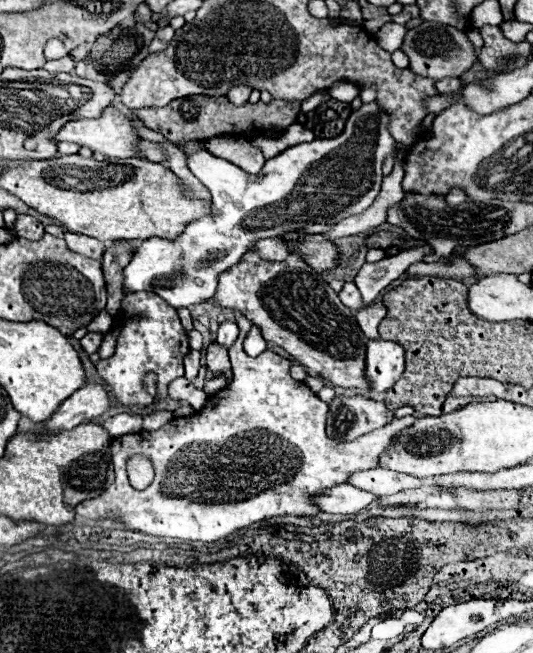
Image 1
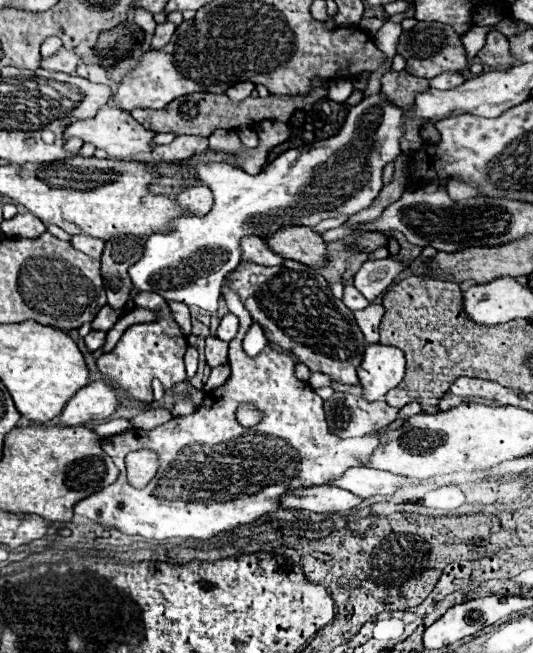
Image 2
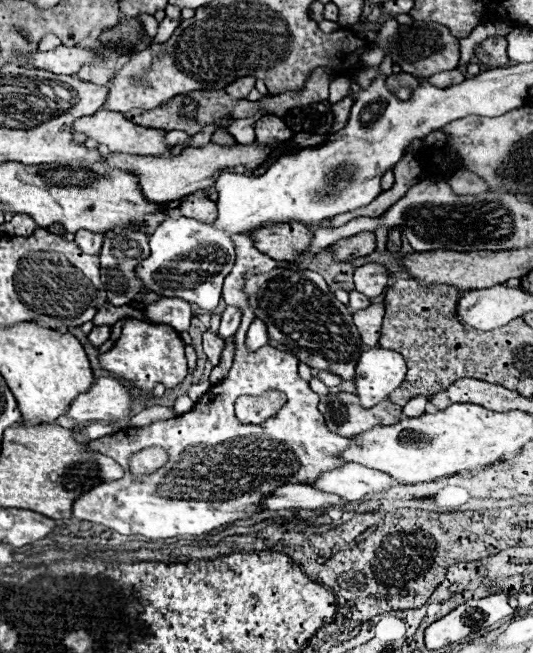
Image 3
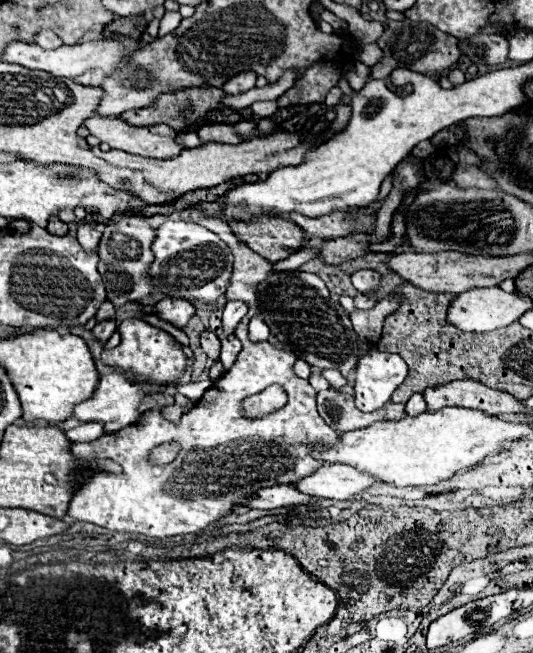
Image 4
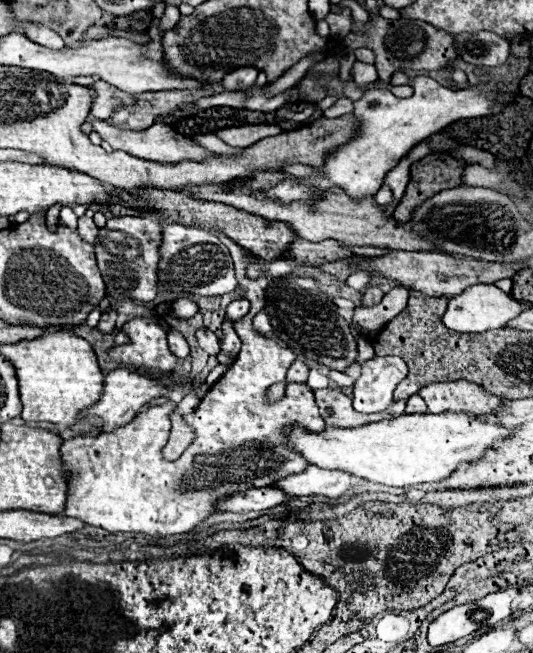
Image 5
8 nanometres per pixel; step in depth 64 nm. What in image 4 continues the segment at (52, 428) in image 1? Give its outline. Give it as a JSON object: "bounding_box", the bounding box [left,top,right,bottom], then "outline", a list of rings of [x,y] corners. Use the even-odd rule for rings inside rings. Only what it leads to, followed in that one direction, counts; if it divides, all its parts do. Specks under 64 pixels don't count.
{"bounding_box":[74,374,146,432],"outline":[[[106,374],[106,376],[100,376],[100,382],[98,382],[98,388],[94,390],[92,398],[76,404],[74,408],[74,418],[78,418],[80,422],[92,422],[92,420],[102,420],[104,429],[106,432],[117,432],[130,424],[136,422],[136,418],[140,416],[138,412],[138,406],[140,406],[140,400],[144,398],[146,390],[130,376],[126,374]]]}

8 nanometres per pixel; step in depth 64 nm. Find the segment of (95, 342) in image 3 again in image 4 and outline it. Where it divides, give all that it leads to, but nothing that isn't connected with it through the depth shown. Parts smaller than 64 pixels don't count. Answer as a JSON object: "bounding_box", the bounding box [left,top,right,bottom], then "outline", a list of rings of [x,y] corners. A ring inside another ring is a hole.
{"bounding_box":[92,320,116,342],"outline":[[[104,320],[104,322],[98,322],[94,328],[92,328],[92,334],[98,342],[106,342],[112,334],[116,332],[116,322],[114,320]]]}

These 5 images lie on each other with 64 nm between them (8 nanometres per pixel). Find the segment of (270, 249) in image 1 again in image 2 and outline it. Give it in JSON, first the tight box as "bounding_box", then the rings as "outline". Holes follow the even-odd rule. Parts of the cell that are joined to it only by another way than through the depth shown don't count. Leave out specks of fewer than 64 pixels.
{"bounding_box":[242,236,284,266],"outline":[[[250,236],[244,238],[242,242],[242,260],[254,260],[256,264],[264,264],[264,266],[278,266],[284,262],[284,258],[276,252],[272,252],[266,244],[266,240],[260,240],[258,236]]]}

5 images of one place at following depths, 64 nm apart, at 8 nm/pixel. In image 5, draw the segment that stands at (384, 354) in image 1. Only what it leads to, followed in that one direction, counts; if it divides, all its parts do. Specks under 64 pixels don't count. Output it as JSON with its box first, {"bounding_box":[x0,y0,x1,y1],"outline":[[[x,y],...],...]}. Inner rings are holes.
{"bounding_box":[354,356,406,414],"outline":[[[374,356],[362,364],[362,374],[354,382],[354,410],[372,414],[392,404],[394,388],[406,378],[406,362],[398,356]]]}

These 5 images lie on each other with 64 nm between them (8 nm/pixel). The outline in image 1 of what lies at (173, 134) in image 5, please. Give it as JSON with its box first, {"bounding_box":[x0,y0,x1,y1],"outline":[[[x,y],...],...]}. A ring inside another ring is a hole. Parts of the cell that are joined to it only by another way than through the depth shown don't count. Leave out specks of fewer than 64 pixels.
{"bounding_box":[54,106,140,158],"outline":[[[110,106],[98,120],[82,118],[66,122],[66,126],[60,128],[54,140],[76,142],[90,148],[92,152],[104,154],[106,158],[130,158],[136,156],[134,142],[140,138],[134,134],[130,118]]]}

